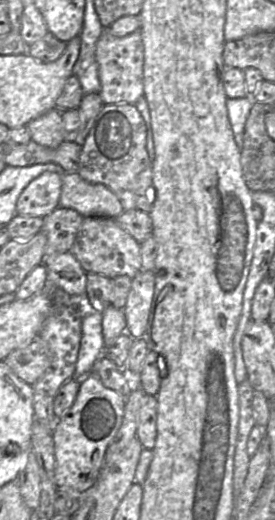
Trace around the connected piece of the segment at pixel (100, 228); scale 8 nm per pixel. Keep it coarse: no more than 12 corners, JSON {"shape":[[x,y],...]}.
{"shape":[[84,217],[70,252],[86,273],[133,279],[141,243],[115,218]]}

